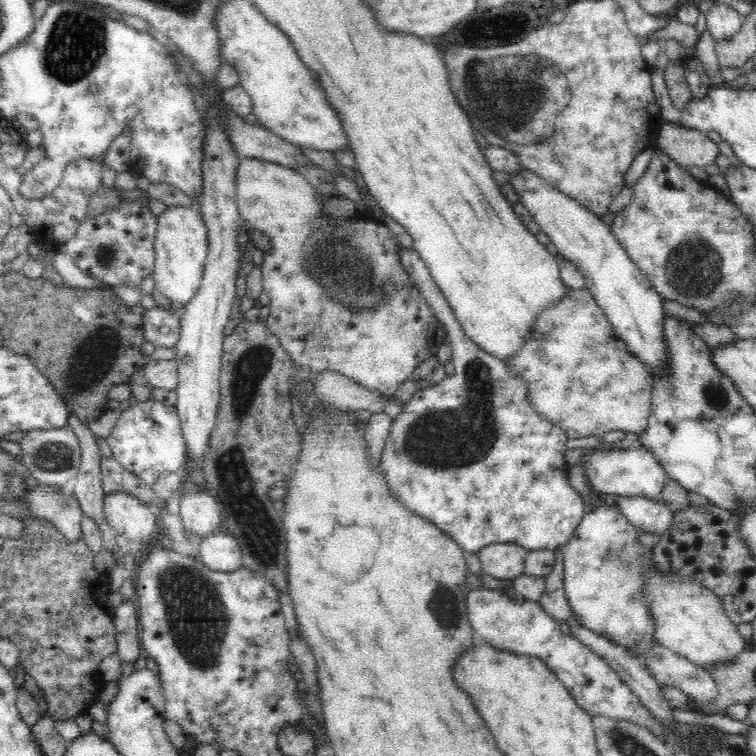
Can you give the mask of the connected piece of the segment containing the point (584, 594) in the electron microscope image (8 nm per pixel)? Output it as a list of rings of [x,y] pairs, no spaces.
[[[612,505],[588,506],[587,510],[572,532],[572,538],[562,548],[564,564],[564,589],[568,603],[580,625],[630,649],[644,639],[655,639],[654,625],[641,593],[645,574],[649,571],[650,549],[646,549],[637,536],[639,531],[620,511]]]

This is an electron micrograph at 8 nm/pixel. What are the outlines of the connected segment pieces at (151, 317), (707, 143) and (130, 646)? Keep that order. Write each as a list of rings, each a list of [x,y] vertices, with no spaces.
[[[156,305],[146,310],[141,318],[144,340],[150,341],[155,347],[174,348],[181,331],[181,318],[178,313]]]
[[[665,120],[654,137],[654,146],[670,155],[682,167],[705,167],[714,163],[721,154],[718,145],[706,133]]]
[[[135,599],[123,600],[111,619],[116,629],[117,654],[130,667],[140,656],[145,656],[138,638],[138,608]]]

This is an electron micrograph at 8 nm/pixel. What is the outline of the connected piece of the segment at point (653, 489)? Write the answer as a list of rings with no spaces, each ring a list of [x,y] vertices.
[[[636,445],[630,448],[615,447],[610,450],[598,450],[586,454],[582,464],[589,486],[604,492],[619,496],[644,496],[660,500],[663,486],[667,479],[665,470],[647,448]]]

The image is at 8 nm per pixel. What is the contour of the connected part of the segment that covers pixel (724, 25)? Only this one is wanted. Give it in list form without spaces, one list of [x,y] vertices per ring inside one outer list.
[[[715,2],[705,16],[705,30],[714,37],[714,42],[725,41],[740,32],[743,23],[743,16],[726,3]]]

